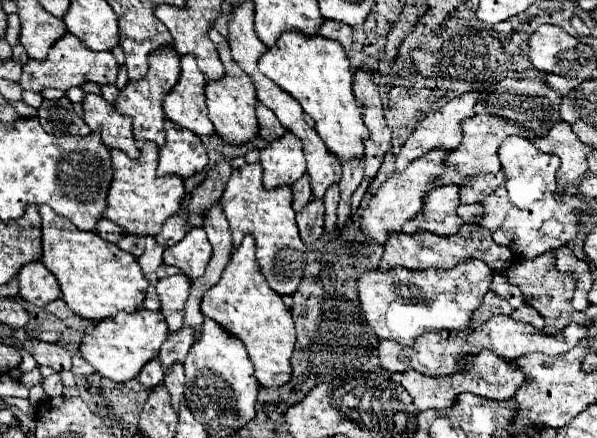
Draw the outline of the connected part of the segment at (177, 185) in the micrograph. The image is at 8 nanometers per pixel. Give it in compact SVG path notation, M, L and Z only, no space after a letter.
M145 143L141 149L139 159L129 159L119 149L111 151L113 161L113 181L107 195L107 209L105 217L119 227L123 227L125 233L131 235L157 235L171 215L179 211L181 199L185 195L183 181L179 177L157 177L157 145Z

